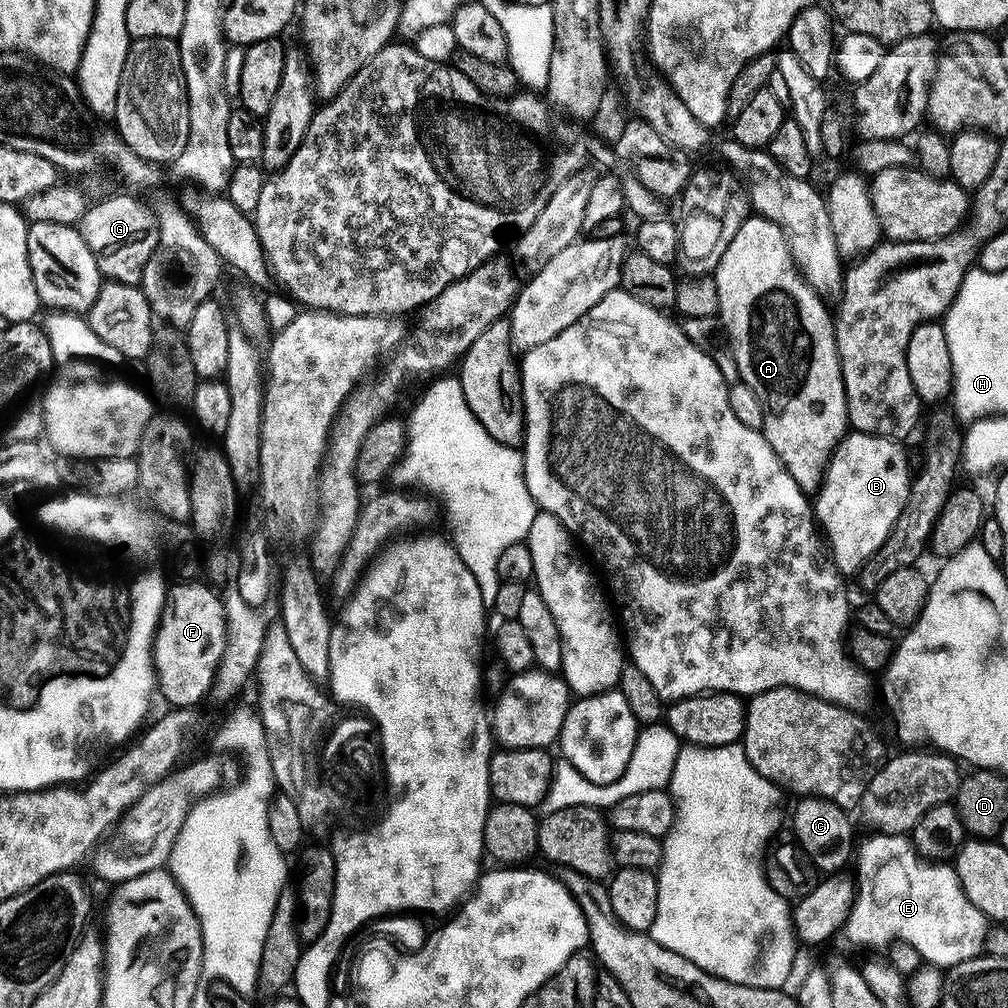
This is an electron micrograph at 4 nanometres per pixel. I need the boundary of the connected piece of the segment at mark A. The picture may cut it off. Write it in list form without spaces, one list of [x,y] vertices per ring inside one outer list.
[[[752,214],[749,217],[749,220],[740,229],[736,228],[731,233],[731,240],[726,244],[726,254],[722,254],[720,265],[714,270],[719,302],[718,320],[722,325],[723,331],[724,328],[728,331],[726,344],[731,351],[734,362],[738,366],[739,383],[750,386],[750,390],[754,390],[754,394],[764,411],[764,426],[762,431],[766,442],[774,450],[774,454],[782,462],[782,466],[790,474],[790,478],[794,478],[794,482],[798,482],[798,486],[802,491],[805,494],[816,494],[819,493],[821,485],[824,482],[828,471],[828,464],[832,461],[833,453],[839,447],[840,441],[844,439],[850,428],[846,394],[844,393],[844,379],[842,378],[842,370],[840,369],[840,355],[836,349],[834,316],[833,313],[828,313],[828,308],[824,305],[827,303],[800,275],[800,269],[792,261],[792,252],[788,249],[788,243],[782,234],[782,230],[778,226],[774,226],[774,222],[770,222],[764,216]]]

